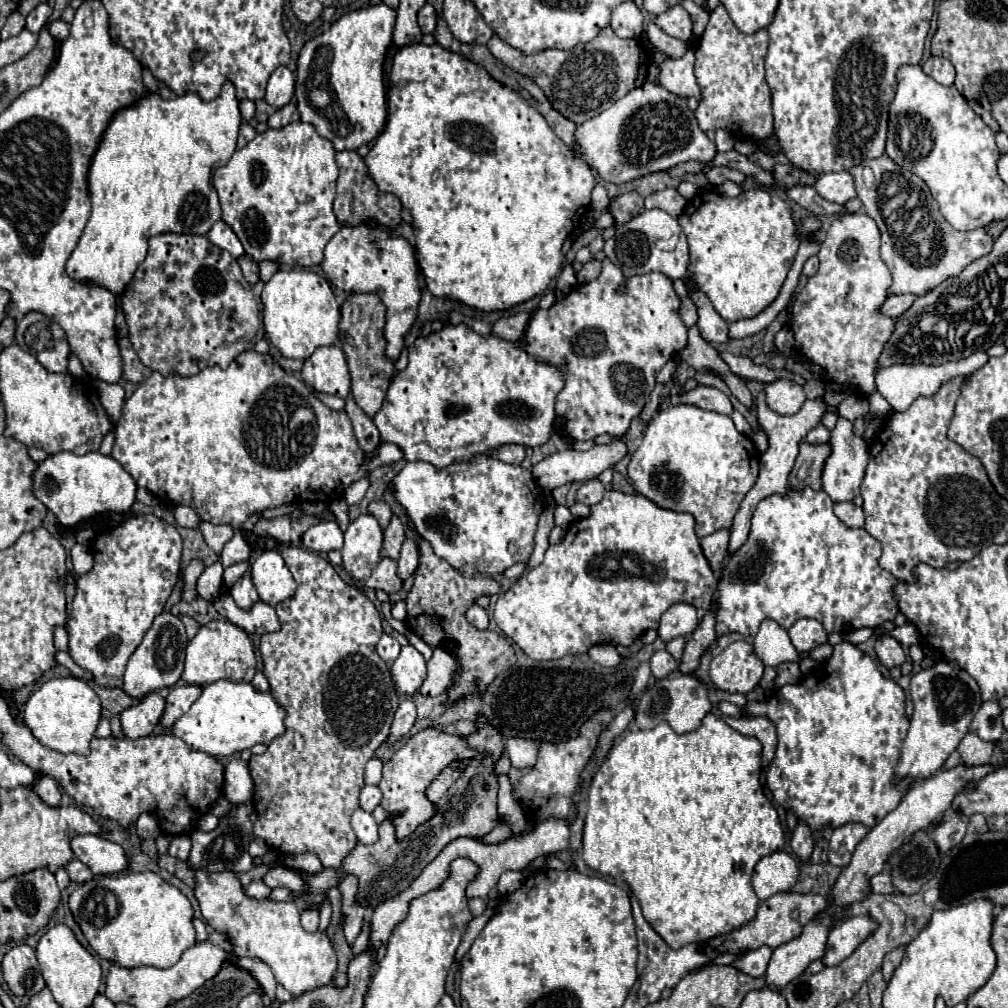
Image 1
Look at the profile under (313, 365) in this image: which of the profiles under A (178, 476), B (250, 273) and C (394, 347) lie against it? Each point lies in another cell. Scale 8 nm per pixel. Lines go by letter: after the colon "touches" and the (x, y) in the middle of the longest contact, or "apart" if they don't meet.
A: touches (307, 385)
B: apart
C: apart

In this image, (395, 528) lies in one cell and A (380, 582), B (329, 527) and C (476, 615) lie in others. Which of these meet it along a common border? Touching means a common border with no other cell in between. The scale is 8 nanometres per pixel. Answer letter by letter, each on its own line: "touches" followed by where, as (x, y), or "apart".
A: touches (389, 557)
B: apart
C: apart

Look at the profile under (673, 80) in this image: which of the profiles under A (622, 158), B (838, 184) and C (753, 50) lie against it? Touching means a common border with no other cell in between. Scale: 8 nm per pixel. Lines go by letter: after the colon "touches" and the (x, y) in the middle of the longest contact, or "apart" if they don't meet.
A: touches (670, 91)
B: apart
C: touches (695, 74)

